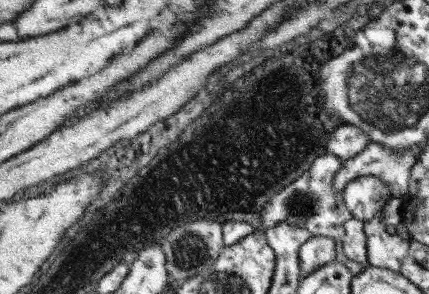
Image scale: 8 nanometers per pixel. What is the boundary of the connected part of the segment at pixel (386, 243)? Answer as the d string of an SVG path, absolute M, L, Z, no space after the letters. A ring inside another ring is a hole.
M386 209L380 210L374 219L365 221L365 232L369 243L368 261L372 266L400 272L411 244L410 241L392 236L386 231L384 215Z

